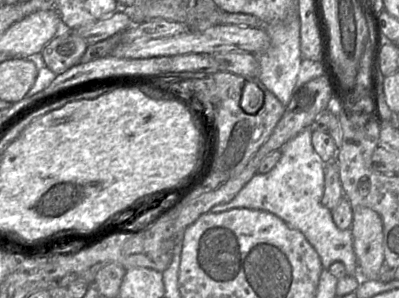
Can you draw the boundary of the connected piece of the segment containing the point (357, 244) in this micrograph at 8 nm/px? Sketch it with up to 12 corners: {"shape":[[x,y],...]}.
{"shape":[[353,210],[353,247],[361,279],[383,270],[383,222]]}

